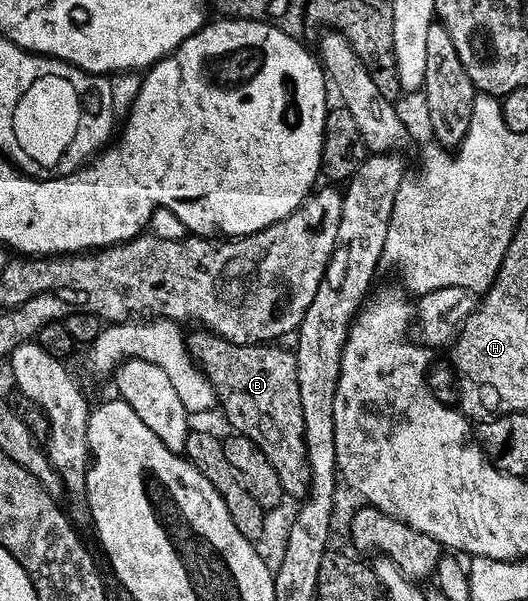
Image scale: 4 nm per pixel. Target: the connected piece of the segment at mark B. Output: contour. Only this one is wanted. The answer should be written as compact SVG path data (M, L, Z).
M197 330L185 337L186 350L195 364L206 375L208 382L214 387L217 403L222 404L226 416L230 419L231 429L246 436L260 450L264 450L264 458L272 462L272 470L276 470L276 478L280 478L280 486L287 497L305 497L306 487L310 484L310 467L306 457L306 435L304 434L304 414L300 410L300 386L296 374L296 358L288 347L278 348L277 343L234 344L223 336L209 330Z

